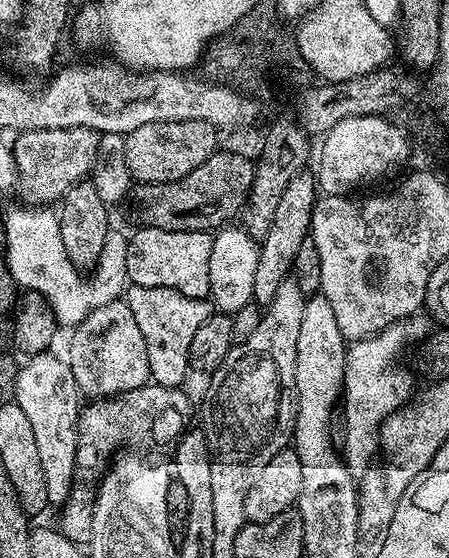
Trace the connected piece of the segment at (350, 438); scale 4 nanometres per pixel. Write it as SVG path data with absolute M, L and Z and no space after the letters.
M414 314L379 334L352 341L348 345L345 354L345 387L339 404L340 424L342 420L339 452L350 472L364 473L374 463L373 455L376 457L379 452L381 423L397 409L405 407L414 395L413 376L405 369L401 355L416 340L424 341L429 336L429 324L431 320L428 315Z

